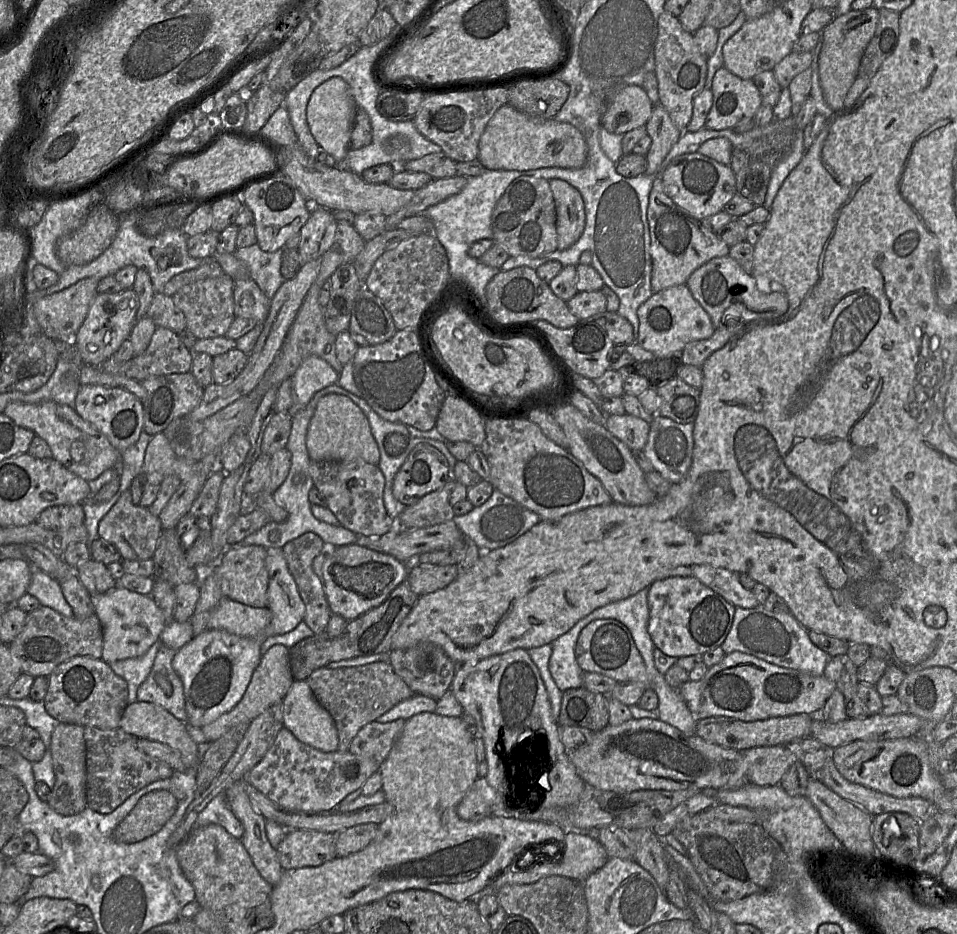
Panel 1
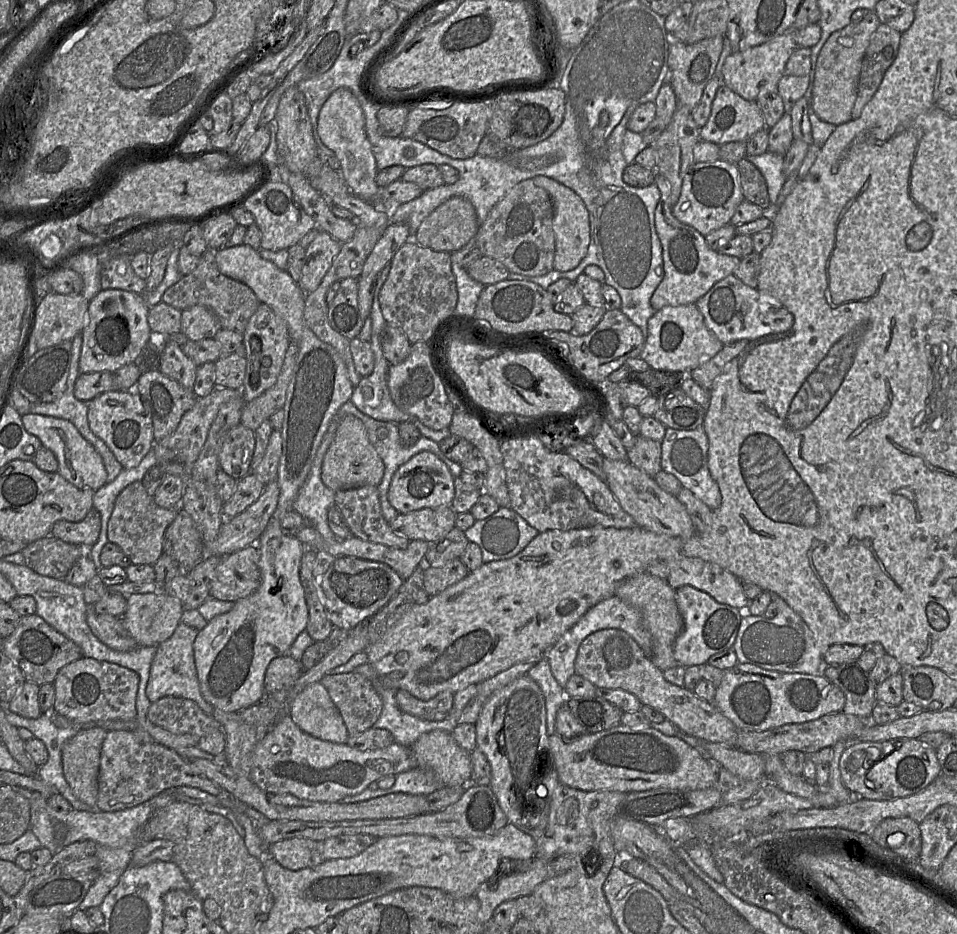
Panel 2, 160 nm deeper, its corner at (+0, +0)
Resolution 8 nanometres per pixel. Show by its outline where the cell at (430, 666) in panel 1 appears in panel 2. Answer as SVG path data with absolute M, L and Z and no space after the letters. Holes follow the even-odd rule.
M398 689L395 698L403 712L429 721L440 721L447 718L453 704L453 693L447 690L429 700L421 700L406 690Z

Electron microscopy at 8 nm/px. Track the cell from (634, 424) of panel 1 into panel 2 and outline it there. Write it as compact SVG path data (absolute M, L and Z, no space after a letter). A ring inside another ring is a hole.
M641 435L635 436L635 444L630 449L627 449L628 461L654 478L662 470L661 443Z

